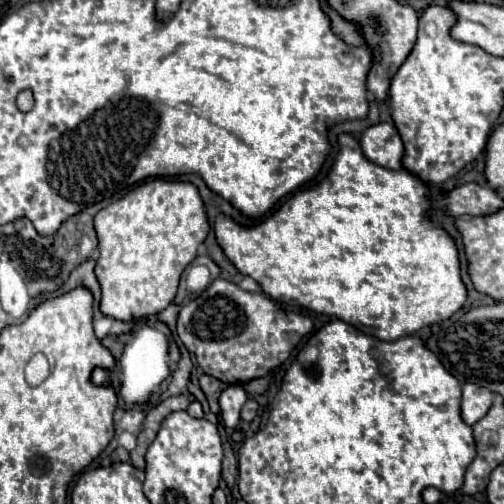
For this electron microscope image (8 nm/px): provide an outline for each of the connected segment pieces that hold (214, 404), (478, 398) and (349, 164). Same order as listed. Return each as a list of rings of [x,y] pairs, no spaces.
[[[204,375],[204,377],[200,377],[200,387],[202,387],[202,391],[204,391],[204,395],[206,395],[208,403],[210,403],[210,411],[212,411],[214,415],[218,415],[218,413],[220,413],[218,395],[220,395],[220,391],[222,391],[222,383],[220,383],[218,379],[210,377],[210,375]]]
[[[466,383],[462,389],[462,419],[468,425],[474,425],[478,419],[482,419],[490,405],[492,405],[492,393],[488,389],[482,389],[474,383]]]
[[[348,133],[338,135],[338,147],[334,165],[322,181],[290,195],[260,223],[244,227],[230,215],[220,213],[214,231],[224,255],[242,275],[252,277],[262,293],[274,301],[294,301],[306,309],[354,325],[362,333],[382,341],[396,341],[416,333],[424,325],[448,319],[464,305],[466,287],[460,279],[460,261],[454,241],[426,217],[428,185],[406,169],[390,171],[374,165],[364,157],[358,141]]]

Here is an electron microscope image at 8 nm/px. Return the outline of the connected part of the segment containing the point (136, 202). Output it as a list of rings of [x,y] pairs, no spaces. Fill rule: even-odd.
[[[152,179],[132,189],[126,197],[104,207],[94,217],[94,229],[98,233],[98,261],[96,261],[96,279],[102,289],[100,311],[106,317],[118,321],[132,321],[164,311],[176,291],[182,271],[196,259],[198,245],[208,235],[208,219],[198,189],[192,183]]]

